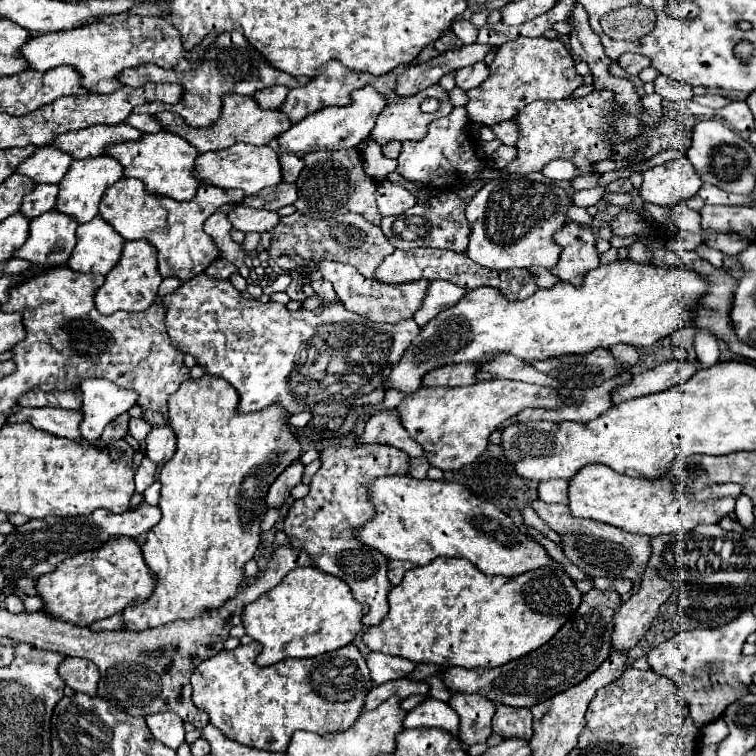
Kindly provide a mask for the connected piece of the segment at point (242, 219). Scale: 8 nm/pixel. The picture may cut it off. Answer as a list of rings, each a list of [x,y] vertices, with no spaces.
[[[235,205],[227,209],[227,217],[231,225],[243,233],[251,233],[251,231],[263,233],[279,223],[279,215],[275,211],[259,211],[247,205]]]

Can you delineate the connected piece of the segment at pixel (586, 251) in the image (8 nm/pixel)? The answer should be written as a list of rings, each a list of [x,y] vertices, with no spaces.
[[[565,221],[563,229],[553,235],[553,241],[561,247],[559,263],[555,265],[555,271],[553,271],[555,277],[559,277],[561,281],[567,281],[571,285],[581,285],[583,275],[599,265],[599,255],[597,255],[597,249],[595,249],[597,237],[595,237],[593,229],[587,227],[587,225],[579,225],[575,221]]]

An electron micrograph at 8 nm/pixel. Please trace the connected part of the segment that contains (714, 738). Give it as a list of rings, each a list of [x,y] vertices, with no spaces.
[[[721,719],[711,721],[711,723],[701,727],[701,743],[703,745],[721,743],[721,739],[725,739],[725,733],[727,733],[727,727],[725,727],[725,723]]]

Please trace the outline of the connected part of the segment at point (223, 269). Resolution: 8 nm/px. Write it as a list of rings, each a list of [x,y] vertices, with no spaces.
[[[218,258],[213,261],[210,266],[205,270],[205,274],[215,277],[216,279],[227,280],[231,274],[238,272],[234,264],[228,262],[226,259]]]

